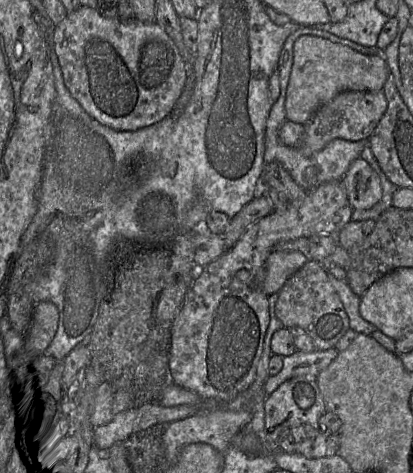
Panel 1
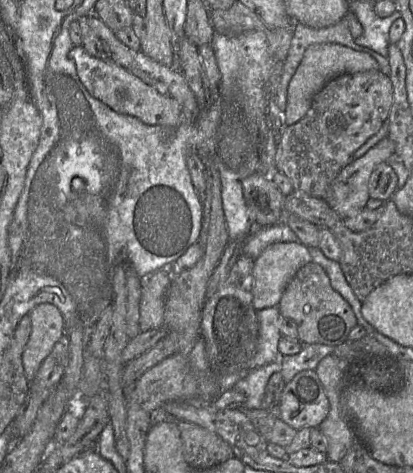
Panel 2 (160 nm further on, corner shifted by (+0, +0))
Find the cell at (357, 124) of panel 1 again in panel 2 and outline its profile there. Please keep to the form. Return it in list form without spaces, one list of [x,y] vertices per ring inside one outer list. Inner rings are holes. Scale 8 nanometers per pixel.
[[[381,70],[332,78],[315,95],[304,118],[283,126],[277,140],[277,169],[291,180],[295,191],[323,198],[329,184],[354,160],[354,152],[382,127],[392,104],[393,85]]]

